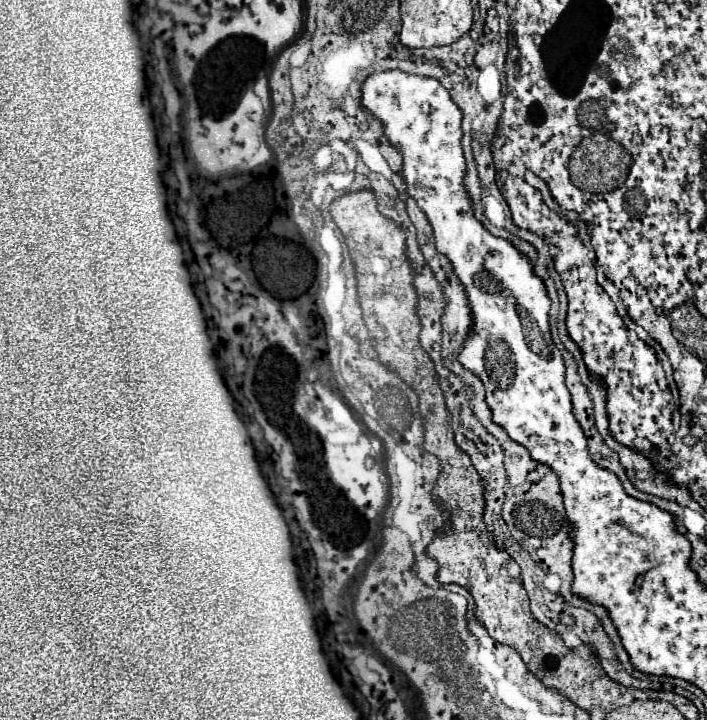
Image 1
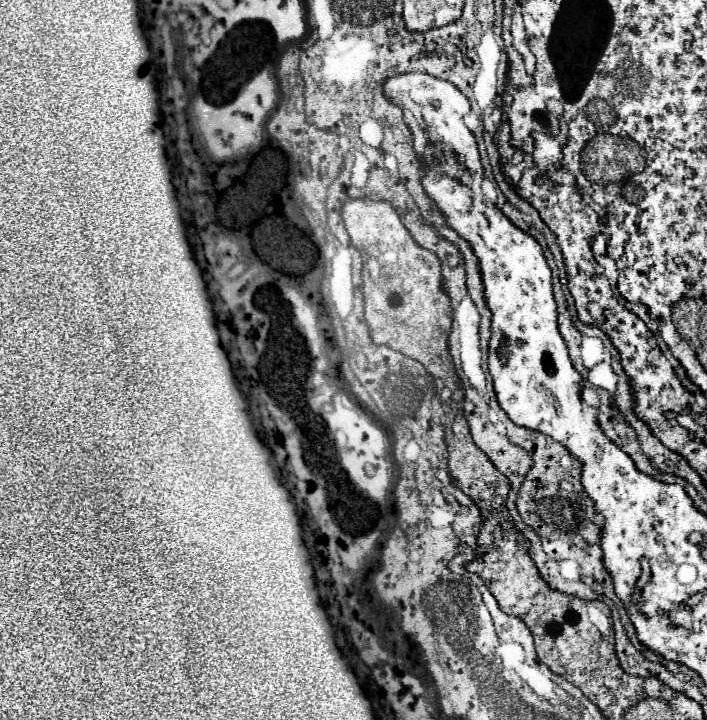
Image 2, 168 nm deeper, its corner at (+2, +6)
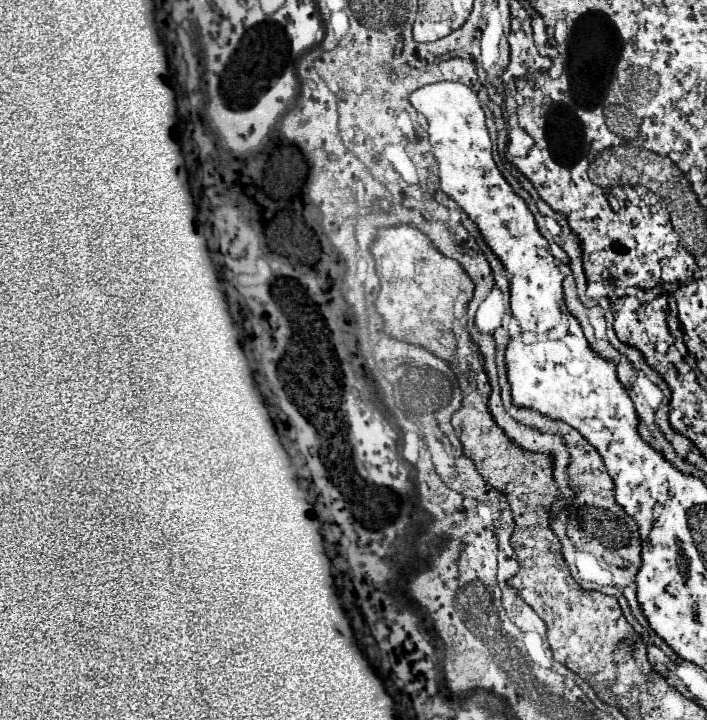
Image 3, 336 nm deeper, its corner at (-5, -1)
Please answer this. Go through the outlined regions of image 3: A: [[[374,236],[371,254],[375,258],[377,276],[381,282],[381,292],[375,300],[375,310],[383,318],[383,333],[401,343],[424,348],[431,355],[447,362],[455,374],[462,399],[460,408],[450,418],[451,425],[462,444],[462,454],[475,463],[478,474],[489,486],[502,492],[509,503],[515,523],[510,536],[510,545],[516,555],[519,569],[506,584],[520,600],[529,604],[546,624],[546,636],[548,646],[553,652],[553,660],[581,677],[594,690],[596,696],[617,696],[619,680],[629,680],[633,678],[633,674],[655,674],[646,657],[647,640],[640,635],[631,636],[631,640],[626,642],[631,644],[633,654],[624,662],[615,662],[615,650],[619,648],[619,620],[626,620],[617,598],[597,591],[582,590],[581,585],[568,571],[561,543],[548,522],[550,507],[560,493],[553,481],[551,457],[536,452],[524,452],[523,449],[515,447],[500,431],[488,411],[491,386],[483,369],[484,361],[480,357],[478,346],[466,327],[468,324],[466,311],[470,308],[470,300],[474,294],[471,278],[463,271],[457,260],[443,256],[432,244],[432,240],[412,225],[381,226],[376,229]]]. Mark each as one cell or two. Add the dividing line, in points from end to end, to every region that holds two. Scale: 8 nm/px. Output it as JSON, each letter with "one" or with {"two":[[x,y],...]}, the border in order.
{"A":"one"}

